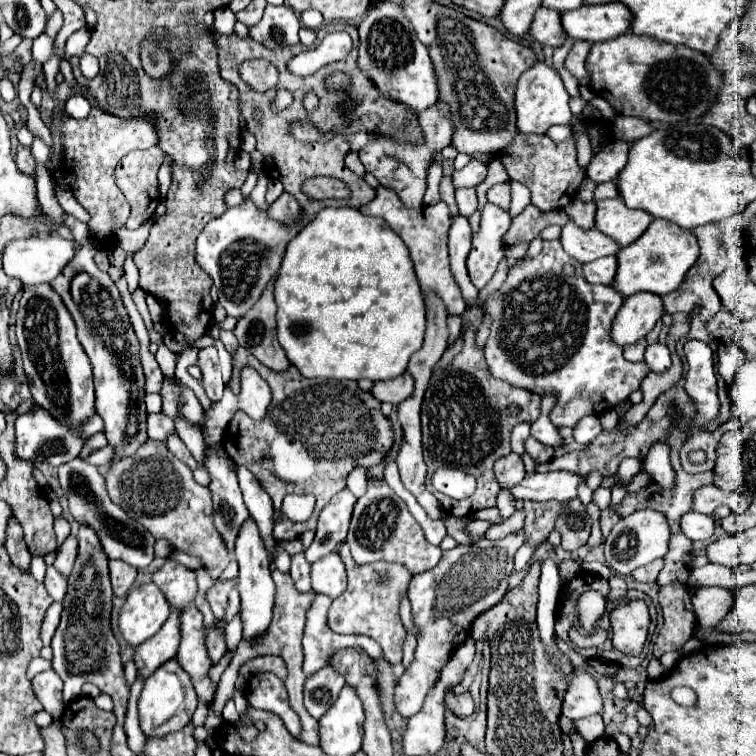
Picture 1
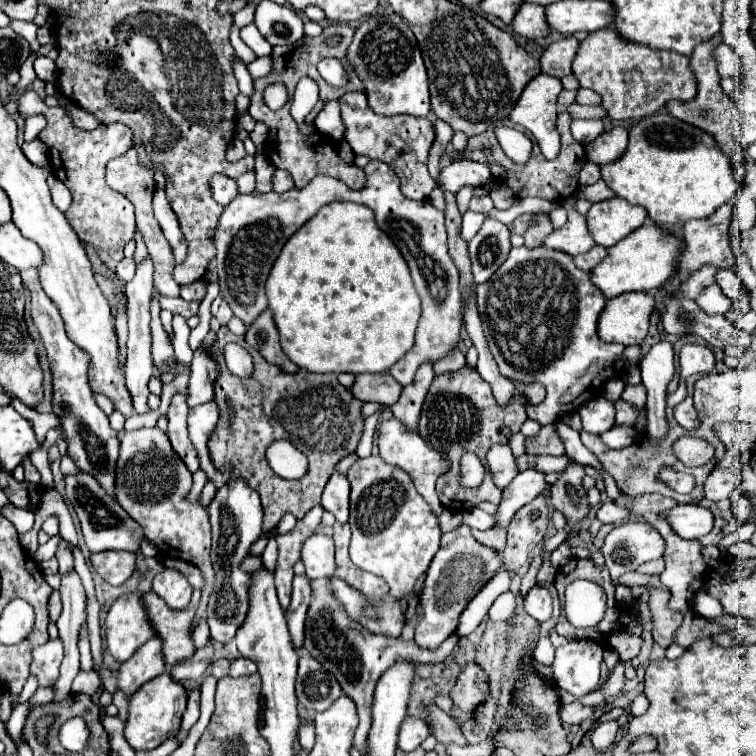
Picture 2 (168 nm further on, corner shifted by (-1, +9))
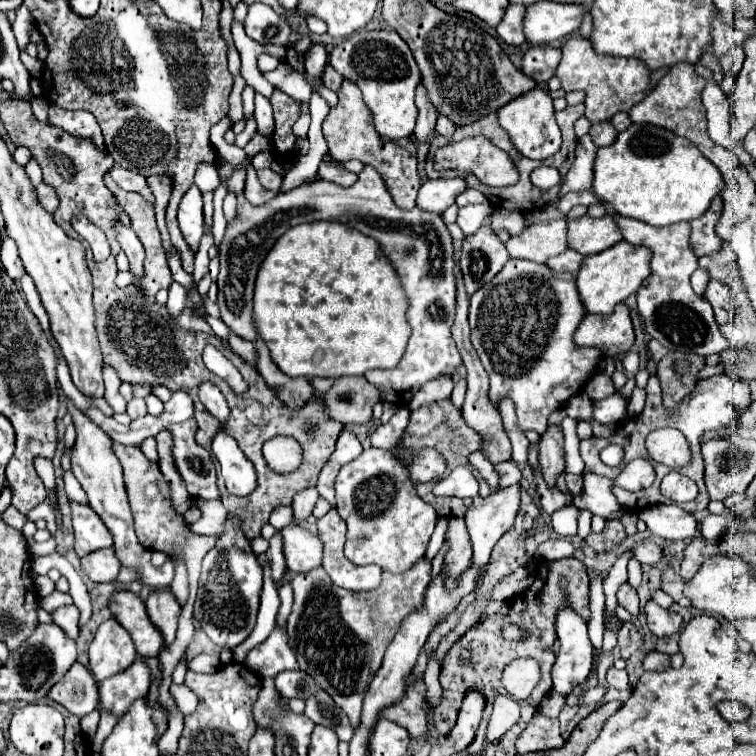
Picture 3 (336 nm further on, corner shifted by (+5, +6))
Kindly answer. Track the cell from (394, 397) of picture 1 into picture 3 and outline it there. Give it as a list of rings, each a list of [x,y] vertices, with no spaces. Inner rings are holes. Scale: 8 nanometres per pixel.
[[[342,376],[334,380],[332,388],[320,400],[330,420],[340,424],[368,424],[372,420],[372,406],[380,402],[380,394],[364,376]]]

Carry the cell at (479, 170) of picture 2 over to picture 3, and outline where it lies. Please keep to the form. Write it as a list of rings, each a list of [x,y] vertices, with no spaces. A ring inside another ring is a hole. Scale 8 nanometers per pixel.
[[[452,178],[452,180],[428,180],[422,184],[422,188],[418,190],[418,198],[416,198],[416,206],[426,210],[426,212],[434,212],[434,214],[444,214],[444,210],[448,206],[454,204],[456,196],[462,194],[462,190],[466,188],[466,182],[462,178]]]

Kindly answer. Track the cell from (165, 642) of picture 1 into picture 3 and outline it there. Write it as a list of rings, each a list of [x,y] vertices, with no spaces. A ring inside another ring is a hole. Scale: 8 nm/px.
[[[138,658],[130,668],[98,684],[98,708],[122,716],[134,700],[144,698],[150,686],[150,668]]]

